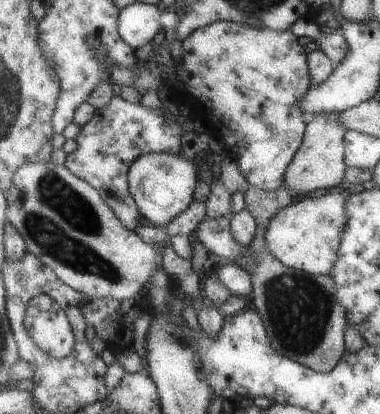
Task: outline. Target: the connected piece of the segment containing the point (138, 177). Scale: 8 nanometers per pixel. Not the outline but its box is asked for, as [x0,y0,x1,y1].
[130,153,200,230]

